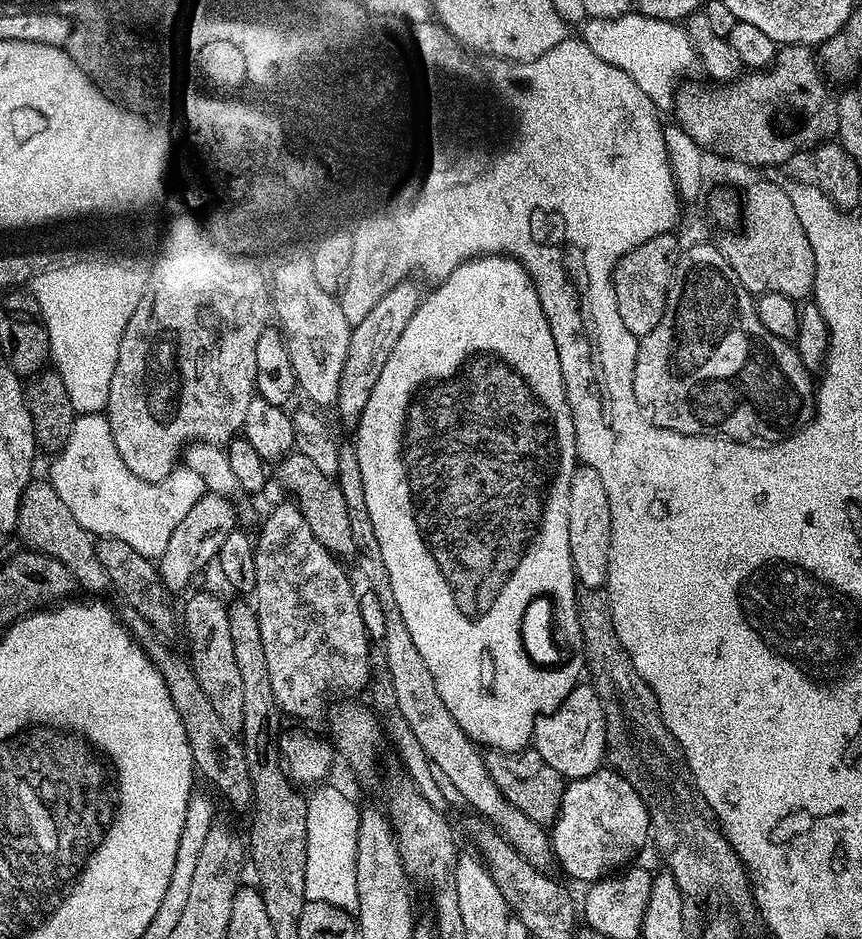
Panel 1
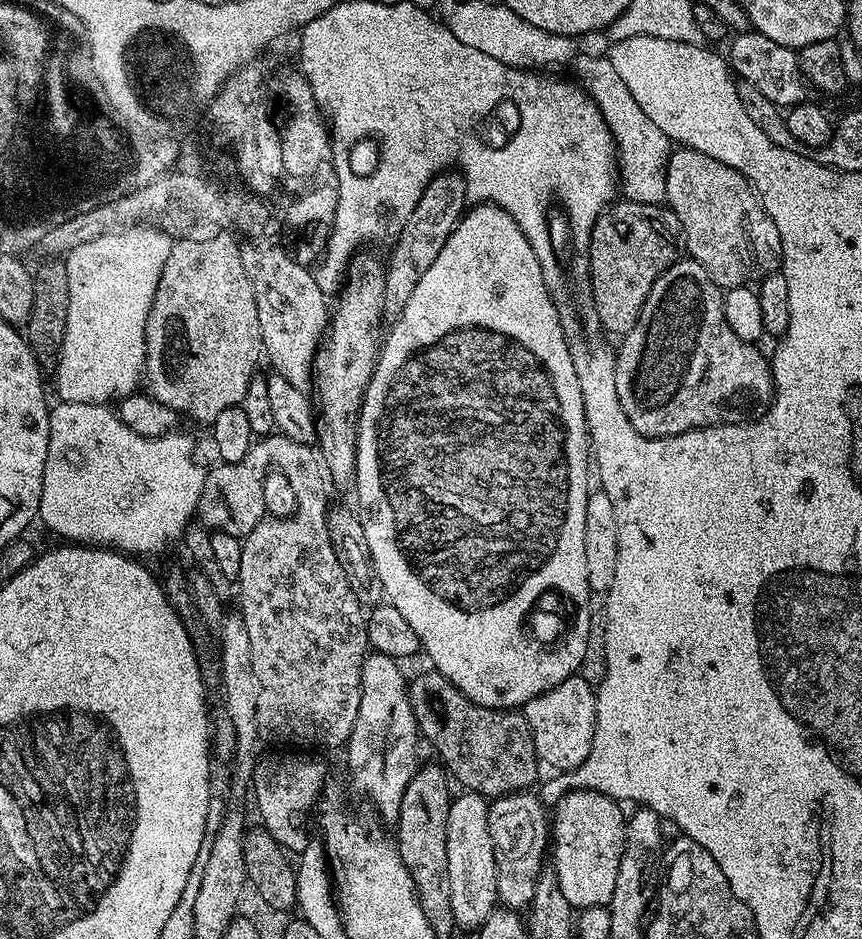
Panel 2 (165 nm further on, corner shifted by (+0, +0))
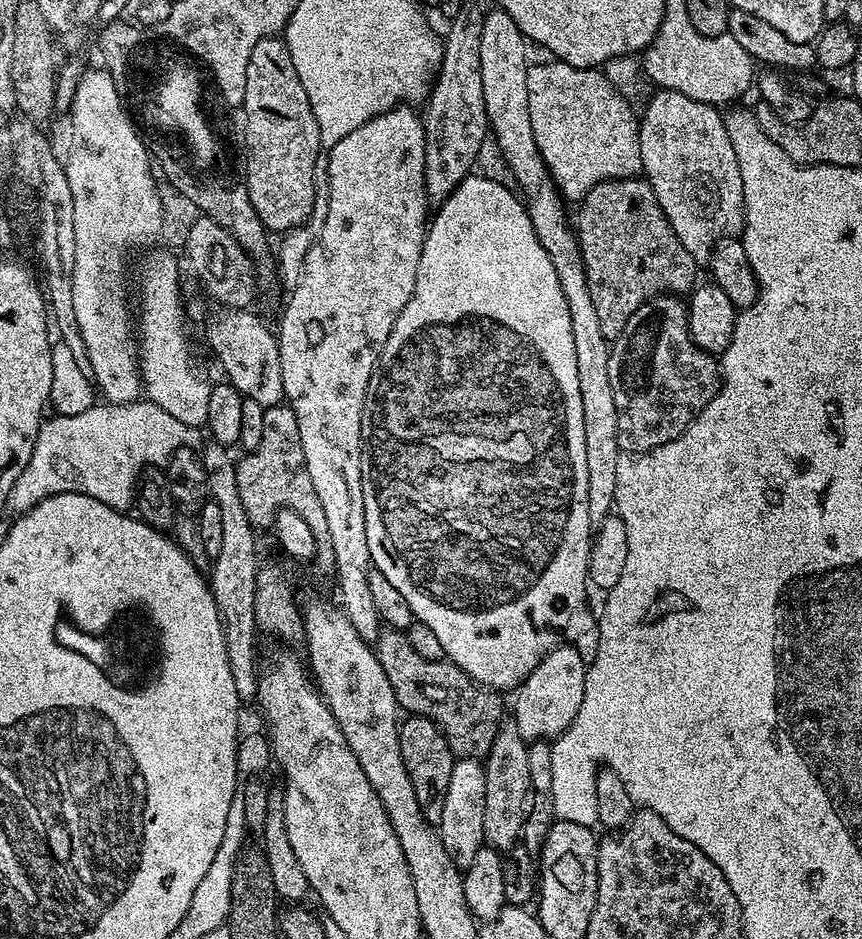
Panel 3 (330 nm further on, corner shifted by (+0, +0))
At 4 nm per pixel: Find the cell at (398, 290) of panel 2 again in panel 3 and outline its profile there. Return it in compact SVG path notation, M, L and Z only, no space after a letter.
M465 2L458 14L447 21L448 33L443 33L444 53L440 59L440 67L430 85L430 91L423 105L424 145L426 146L426 190L429 201L443 202L457 186L473 171L476 159L480 156L480 147L490 136L488 115L482 98L482 58L478 54L478 46L482 46L482 22L484 12L476 4Z

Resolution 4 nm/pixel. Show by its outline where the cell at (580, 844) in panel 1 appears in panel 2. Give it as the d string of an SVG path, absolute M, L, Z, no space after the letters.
M591 788L569 790L559 797L556 813L550 816L550 864L560 879L562 895L574 910L612 903L614 882L618 882L618 862L622 862L626 812L611 796L603 796Z

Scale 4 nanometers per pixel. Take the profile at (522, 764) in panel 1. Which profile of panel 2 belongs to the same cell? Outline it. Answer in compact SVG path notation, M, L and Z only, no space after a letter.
M435 670L411 677L408 685L410 706L414 710L421 737L436 747L439 763L449 777L470 792L495 798L531 789L542 765L534 750L530 726L523 711L487 708L475 704L461 688L455 688Z

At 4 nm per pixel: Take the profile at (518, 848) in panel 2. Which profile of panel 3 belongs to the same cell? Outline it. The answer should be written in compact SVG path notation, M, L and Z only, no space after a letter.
M515 723L501 725L483 761L486 774L486 810L483 811L485 843L497 851L509 851L519 841L522 826L533 805L530 781L530 760L527 741L523 740Z

